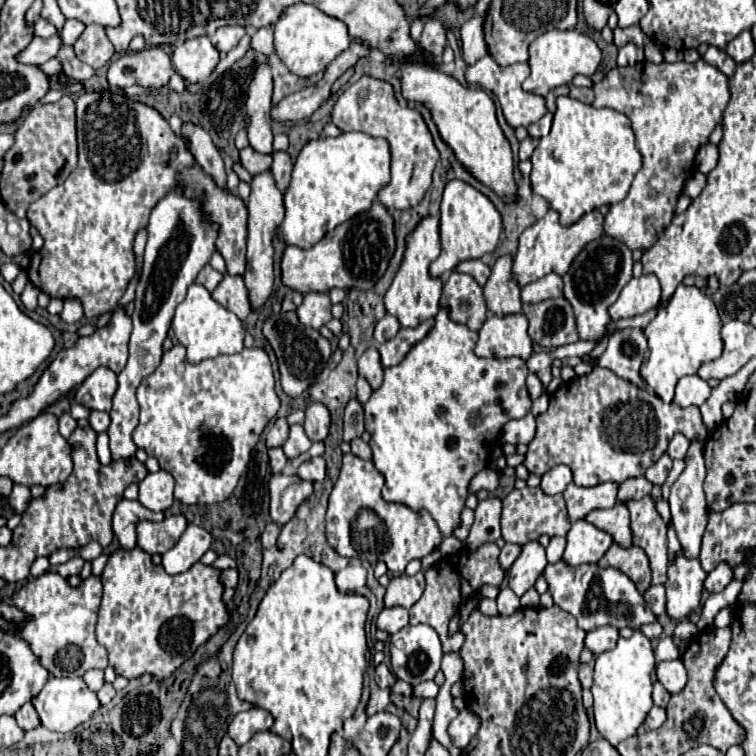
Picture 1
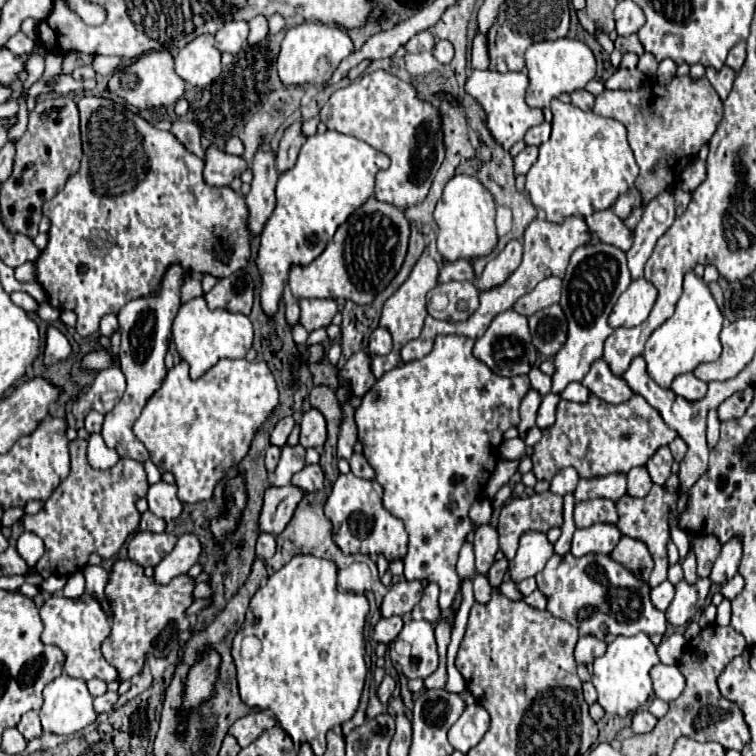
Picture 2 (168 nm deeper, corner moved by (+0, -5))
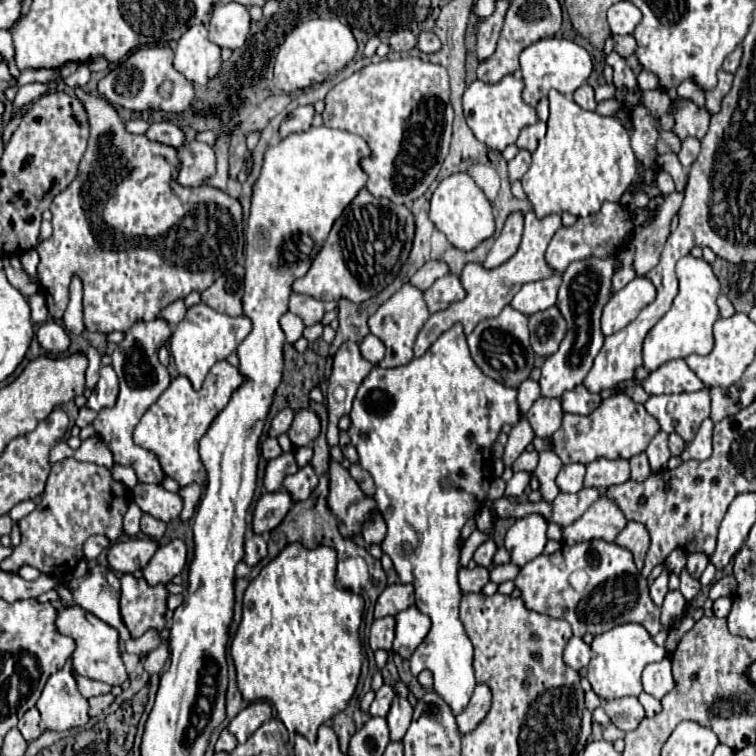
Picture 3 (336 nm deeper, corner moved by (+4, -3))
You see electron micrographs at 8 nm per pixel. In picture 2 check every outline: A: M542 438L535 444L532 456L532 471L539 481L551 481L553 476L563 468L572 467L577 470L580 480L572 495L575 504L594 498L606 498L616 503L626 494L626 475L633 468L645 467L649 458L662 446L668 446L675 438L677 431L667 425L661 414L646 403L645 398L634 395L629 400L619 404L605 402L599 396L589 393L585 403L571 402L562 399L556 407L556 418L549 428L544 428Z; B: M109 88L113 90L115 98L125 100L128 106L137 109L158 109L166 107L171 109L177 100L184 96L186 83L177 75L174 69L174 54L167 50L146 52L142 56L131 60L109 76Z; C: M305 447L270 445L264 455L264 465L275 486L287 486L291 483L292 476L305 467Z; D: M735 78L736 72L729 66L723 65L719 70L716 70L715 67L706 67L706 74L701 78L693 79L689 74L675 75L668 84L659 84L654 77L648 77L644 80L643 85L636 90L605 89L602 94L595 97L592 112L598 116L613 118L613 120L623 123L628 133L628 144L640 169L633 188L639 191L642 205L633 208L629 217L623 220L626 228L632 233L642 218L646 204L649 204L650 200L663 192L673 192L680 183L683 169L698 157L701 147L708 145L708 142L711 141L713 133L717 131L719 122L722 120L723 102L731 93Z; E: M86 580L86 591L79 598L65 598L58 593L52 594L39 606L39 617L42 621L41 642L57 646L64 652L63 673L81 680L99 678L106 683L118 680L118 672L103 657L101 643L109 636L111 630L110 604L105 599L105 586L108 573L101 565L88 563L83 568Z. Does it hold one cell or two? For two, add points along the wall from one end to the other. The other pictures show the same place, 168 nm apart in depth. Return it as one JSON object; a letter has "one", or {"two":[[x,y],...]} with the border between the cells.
{"A":{"two":[[625,475],[613,472],[607,475],[590,476],[580,479]]},"B":"one","C":{"two":[[282,448],[276,464],[272,480]]},"D":{"two":[[704,74],[712,88],[723,101]]},"E":{"two":[[86,591],[90,591],[96,597],[108,614]]}}

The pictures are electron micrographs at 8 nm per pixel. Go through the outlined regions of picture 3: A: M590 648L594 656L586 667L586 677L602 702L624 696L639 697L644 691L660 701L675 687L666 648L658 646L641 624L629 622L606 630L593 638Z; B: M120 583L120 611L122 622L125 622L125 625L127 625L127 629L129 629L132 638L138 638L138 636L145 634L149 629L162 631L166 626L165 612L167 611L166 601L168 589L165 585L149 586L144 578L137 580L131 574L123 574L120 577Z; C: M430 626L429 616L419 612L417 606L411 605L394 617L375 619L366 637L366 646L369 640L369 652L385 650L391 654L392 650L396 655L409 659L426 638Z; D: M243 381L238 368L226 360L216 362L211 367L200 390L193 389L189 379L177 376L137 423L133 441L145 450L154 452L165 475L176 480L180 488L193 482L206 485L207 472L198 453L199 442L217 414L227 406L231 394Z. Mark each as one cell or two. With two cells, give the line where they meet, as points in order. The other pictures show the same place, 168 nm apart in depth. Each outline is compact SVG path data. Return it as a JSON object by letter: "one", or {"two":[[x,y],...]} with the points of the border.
{"A":{"two":[[667,657],[649,663],[642,670],[640,682],[643,691]]},"B":"one","C":{"two":[[394,616],[395,628],[392,649]]},"D":"one"}

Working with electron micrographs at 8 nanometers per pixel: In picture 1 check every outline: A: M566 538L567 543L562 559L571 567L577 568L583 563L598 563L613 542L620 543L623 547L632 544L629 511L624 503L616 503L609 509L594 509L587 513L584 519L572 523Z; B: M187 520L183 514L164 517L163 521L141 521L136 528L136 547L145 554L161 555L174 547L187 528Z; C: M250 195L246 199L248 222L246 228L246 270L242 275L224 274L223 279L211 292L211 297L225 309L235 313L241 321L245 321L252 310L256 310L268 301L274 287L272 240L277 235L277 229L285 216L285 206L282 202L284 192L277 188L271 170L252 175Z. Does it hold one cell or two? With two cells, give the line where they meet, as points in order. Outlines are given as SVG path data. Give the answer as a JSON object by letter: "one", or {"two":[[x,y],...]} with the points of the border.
{"A":{"two":[[583,520],[591,522],[608,532],[614,541]]},"B":"one","C":{"two":[[243,276],[242,279],[247,288],[248,301],[252,309]]}}

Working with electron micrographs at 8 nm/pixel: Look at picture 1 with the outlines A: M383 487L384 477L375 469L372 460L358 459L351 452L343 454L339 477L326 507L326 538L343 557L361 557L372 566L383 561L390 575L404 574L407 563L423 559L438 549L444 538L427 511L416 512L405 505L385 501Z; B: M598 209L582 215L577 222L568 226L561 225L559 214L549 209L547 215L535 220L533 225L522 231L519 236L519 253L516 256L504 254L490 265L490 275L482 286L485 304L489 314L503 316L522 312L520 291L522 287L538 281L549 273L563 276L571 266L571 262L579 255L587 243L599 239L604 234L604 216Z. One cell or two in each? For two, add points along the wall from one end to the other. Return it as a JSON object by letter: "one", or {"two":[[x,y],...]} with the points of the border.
{"A":"one","B":{"two":[[514,256],[511,274],[513,281],[520,288]]}}

